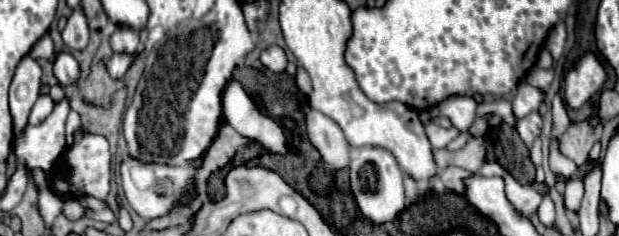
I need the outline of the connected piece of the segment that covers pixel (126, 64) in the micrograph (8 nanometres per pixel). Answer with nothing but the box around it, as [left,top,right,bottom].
[108,52,138,80]

